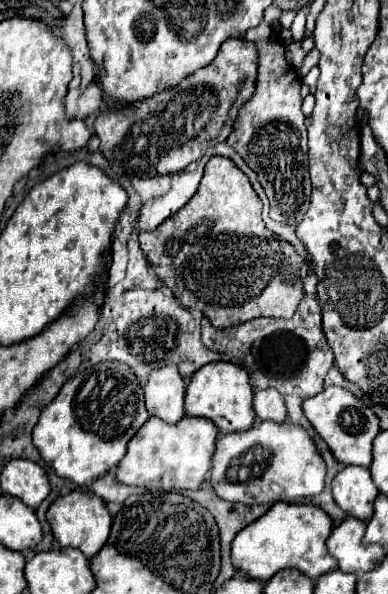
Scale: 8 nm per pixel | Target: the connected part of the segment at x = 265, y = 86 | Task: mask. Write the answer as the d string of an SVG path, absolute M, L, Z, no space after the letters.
M265 21L259 27L247 31L245 39L253 41L259 51L259 77L257 91L247 101L233 125L233 133L227 143L245 159L245 163L257 173L261 187L271 203L271 219L297 227L309 209L311 181L307 167L307 129L305 115L301 111L301 79L297 71L285 59L285 43L279 41L275 29Z

